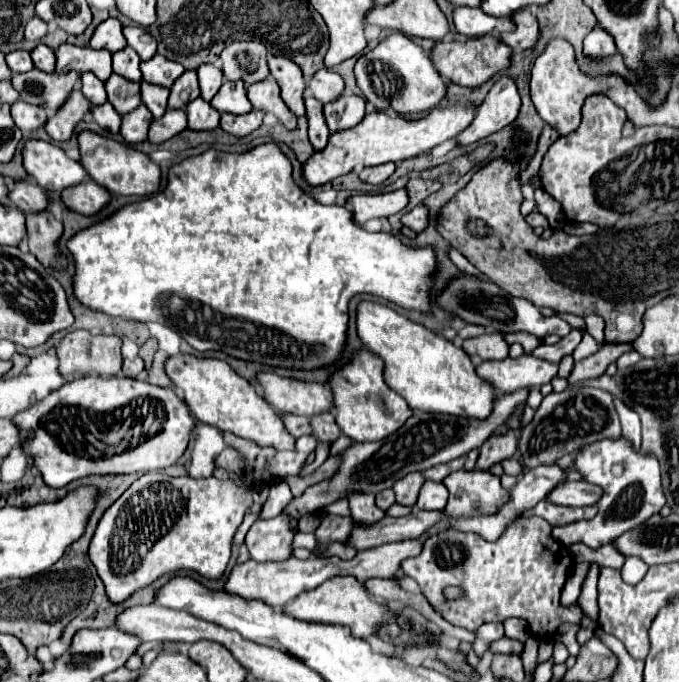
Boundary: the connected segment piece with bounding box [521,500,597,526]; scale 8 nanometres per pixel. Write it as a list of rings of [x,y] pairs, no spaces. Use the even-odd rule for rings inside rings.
[[[541,500],[535,508],[531,510],[525,510],[521,516],[527,518],[527,516],[541,516],[545,518],[551,526],[565,526],[565,524],[571,524],[571,522],[579,522],[579,520],[589,520],[597,514],[597,508],[595,506],[585,506],[585,508],[565,508],[565,506],[557,506],[549,500]]]

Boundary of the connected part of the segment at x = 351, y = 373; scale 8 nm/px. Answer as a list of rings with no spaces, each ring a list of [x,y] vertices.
[[[361,350],[351,364],[331,376],[331,388],[335,394],[335,420],[341,426],[343,434],[353,442],[373,442],[383,440],[389,434],[397,432],[407,418],[413,414],[403,396],[385,384],[383,378],[383,360],[373,356],[369,350]]]

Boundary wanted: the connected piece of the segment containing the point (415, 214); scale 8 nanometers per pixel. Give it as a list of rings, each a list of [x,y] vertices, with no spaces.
[[[417,206],[417,208],[413,208],[411,212],[407,212],[401,220],[403,220],[403,224],[409,226],[411,230],[423,232],[423,230],[427,228],[427,224],[429,224],[429,210],[427,210],[425,206]]]

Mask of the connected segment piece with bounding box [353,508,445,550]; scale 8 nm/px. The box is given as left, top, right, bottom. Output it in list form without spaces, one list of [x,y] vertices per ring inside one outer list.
[[[413,508],[411,514],[403,518],[385,516],[385,522],[381,522],[381,526],[373,526],[373,530],[361,530],[357,526],[357,534],[353,534],[353,544],[357,550],[365,550],[369,546],[381,546],[385,542],[419,538],[427,530],[427,526],[433,526],[441,520],[445,520],[445,514],[441,512],[425,512]]]

